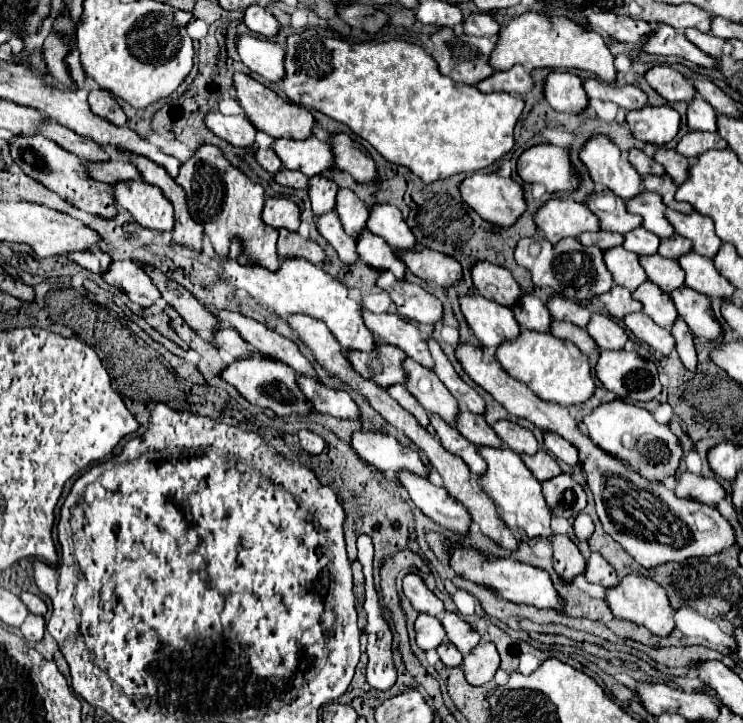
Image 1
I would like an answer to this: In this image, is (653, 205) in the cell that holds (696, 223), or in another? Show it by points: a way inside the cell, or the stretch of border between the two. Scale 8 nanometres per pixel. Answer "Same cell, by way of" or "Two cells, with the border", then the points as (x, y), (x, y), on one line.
Two cells, with the border (669, 209), (666, 212), (666, 218), (670, 221), (671, 227), (674, 227), (675, 233)

